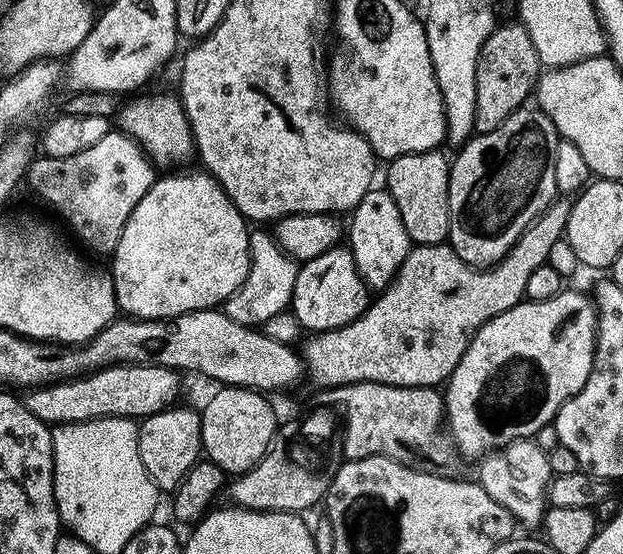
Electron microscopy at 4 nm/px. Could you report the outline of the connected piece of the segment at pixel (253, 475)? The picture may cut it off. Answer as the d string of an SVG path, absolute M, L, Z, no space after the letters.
M282 436L272 439L272 447L250 468L245 474L235 475L234 480L229 481L226 486L226 493L233 498L237 507L246 510L265 510L266 512L286 512L287 514L300 514L308 510L311 506L316 506L325 501L328 493L328 486L324 478L320 478L320 468L316 468L316 476L312 470L298 470L298 464L284 464L284 454L282 454Z

